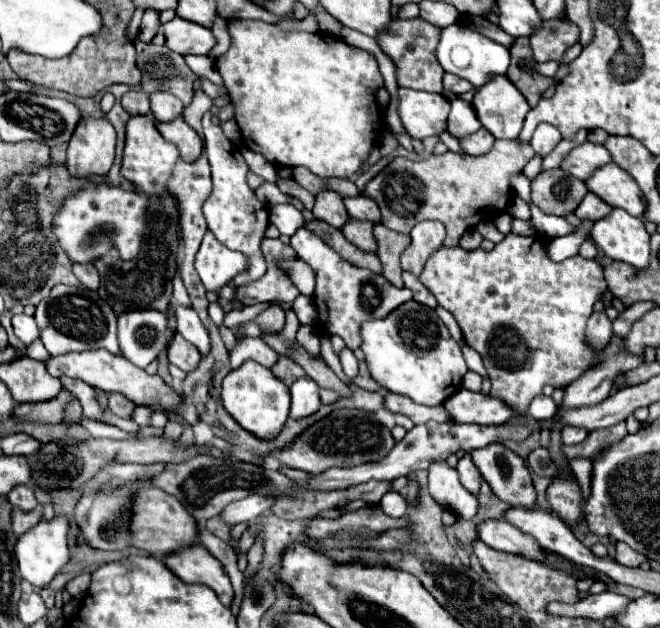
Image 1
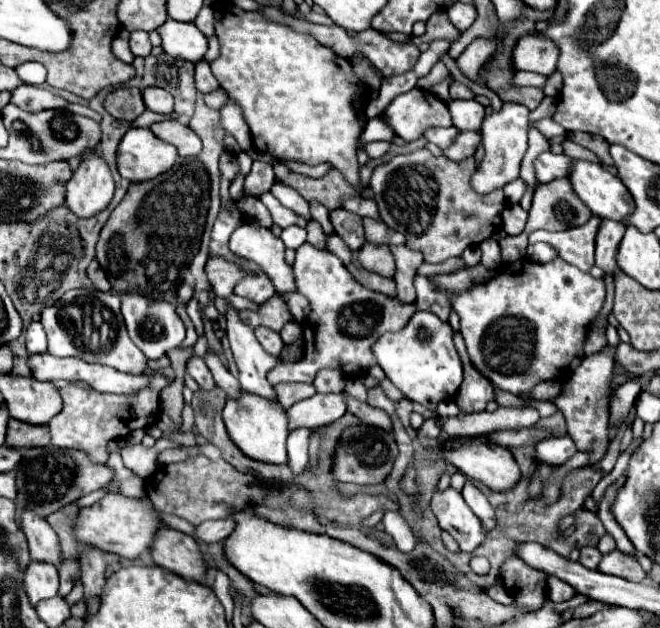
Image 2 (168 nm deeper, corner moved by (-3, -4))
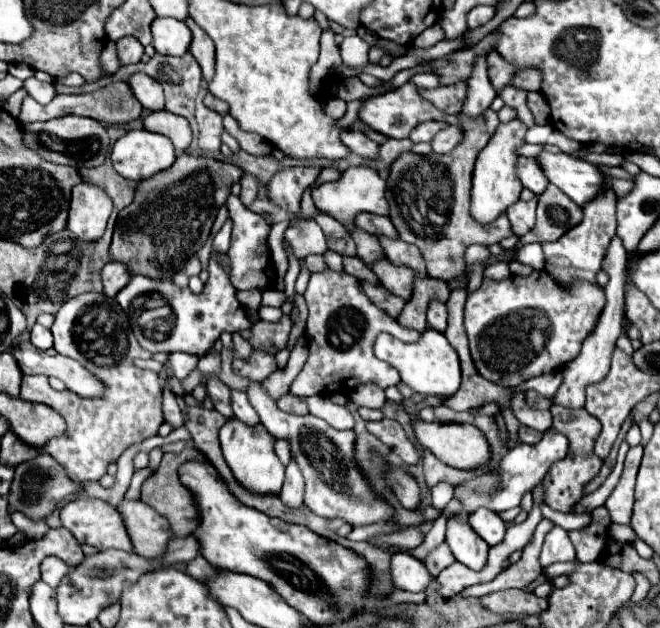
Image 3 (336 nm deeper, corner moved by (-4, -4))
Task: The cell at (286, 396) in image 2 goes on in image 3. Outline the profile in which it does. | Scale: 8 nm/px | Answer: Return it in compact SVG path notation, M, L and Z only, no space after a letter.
M285 394L285 398L281 398L277 402L277 408L289 414L307 414L307 406L303 402L303 398L293 396L293 394Z

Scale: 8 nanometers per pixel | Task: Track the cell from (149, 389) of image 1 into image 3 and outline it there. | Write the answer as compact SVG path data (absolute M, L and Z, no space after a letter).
M21 342L11 348L11 354L17 360L23 374L55 376L65 382L67 390L79 396L99 396L105 388L79 362L73 362L67 356L61 356L53 348L37 350L31 342Z

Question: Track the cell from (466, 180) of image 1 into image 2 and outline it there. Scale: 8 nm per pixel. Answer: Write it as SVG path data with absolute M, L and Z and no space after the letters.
M416 150L410 154L400 154L392 158L388 164L382 164L374 170L370 178L370 190L378 204L380 218L392 230L406 236L406 246L424 254L424 260L430 264L440 264L452 256L460 256L464 248L470 244L480 244L490 238L498 226L502 224L502 210L508 206L502 190L494 190L492 194L478 194L470 180L476 172L476 160L466 158L462 162L452 162L444 156L434 158L426 150Z

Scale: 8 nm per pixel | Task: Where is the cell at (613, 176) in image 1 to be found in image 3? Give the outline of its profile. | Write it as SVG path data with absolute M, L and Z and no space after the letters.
M543 150L535 156L535 160L541 166L545 178L559 190L563 190L579 206L589 202L589 198L595 198L597 190L601 190L603 174L597 166L581 158L565 152L551 154Z

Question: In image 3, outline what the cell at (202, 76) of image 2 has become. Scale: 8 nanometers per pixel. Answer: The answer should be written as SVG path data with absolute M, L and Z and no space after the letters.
M185 18L185 24L189 26L189 30L193 34L189 52L195 56L195 60L199 62L199 66L203 70L203 78L209 82L213 78L213 70L215 70L215 46L213 46L213 40L193 22L193 18Z

